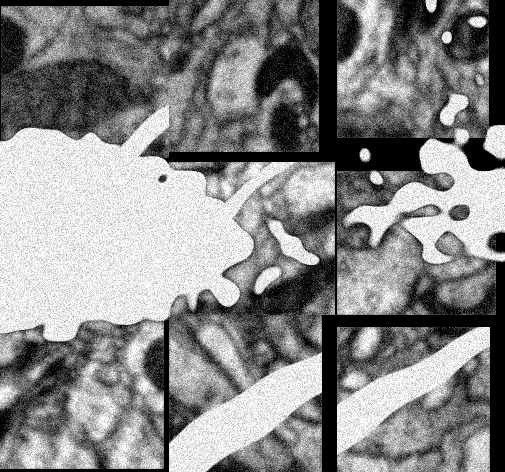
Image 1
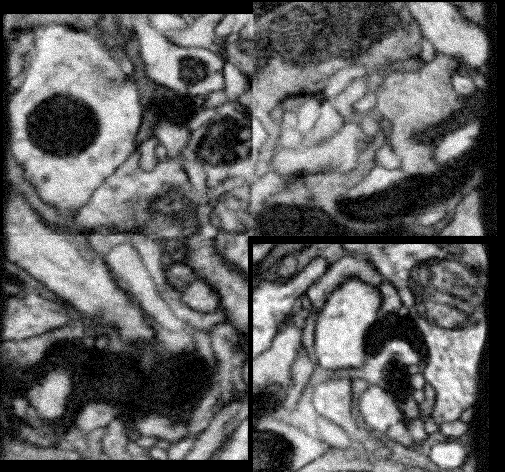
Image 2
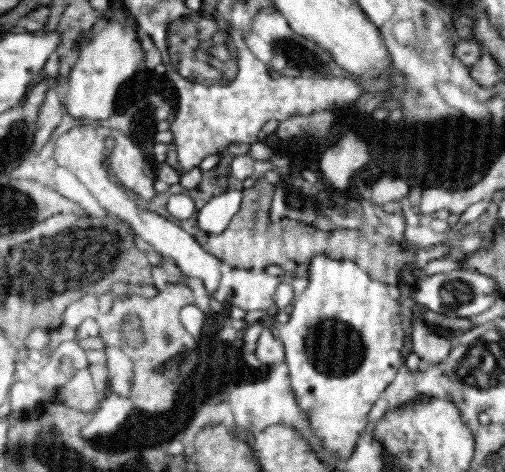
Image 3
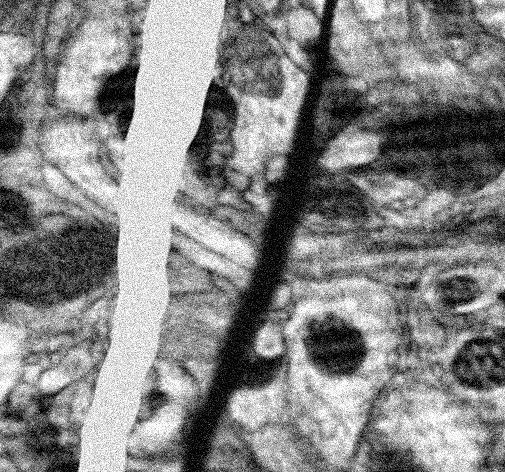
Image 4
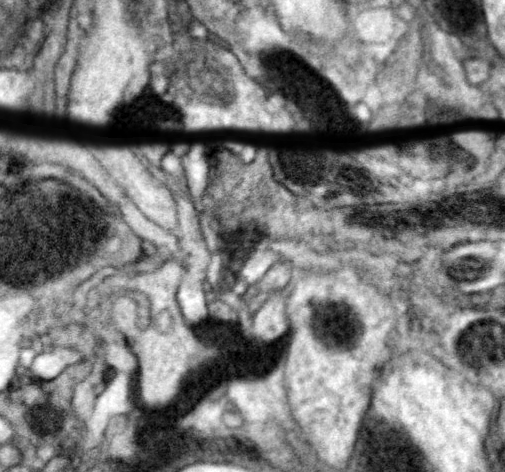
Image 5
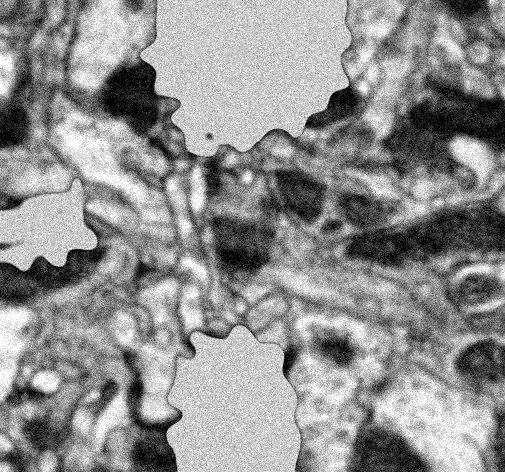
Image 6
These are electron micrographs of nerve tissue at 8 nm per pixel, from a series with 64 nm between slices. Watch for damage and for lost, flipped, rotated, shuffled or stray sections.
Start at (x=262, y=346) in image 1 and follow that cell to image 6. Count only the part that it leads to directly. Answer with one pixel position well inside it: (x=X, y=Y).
(x=480, y=52)

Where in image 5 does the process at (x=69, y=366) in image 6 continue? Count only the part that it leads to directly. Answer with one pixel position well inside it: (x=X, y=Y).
(x=62, y=334)

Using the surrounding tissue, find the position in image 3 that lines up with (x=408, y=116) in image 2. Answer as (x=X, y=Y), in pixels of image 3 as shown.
(x=139, y=350)

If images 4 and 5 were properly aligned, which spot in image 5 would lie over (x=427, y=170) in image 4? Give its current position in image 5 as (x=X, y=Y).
(x=421, y=149)

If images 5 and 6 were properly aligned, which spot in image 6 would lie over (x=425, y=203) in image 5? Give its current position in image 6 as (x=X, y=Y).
(x=425, y=224)

